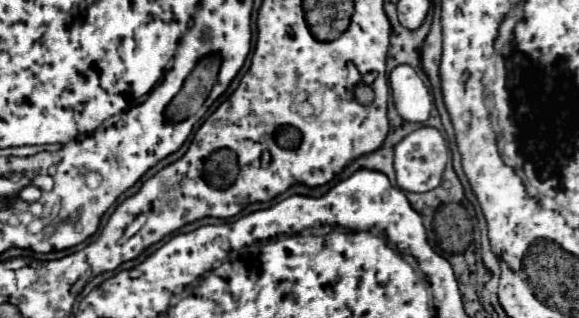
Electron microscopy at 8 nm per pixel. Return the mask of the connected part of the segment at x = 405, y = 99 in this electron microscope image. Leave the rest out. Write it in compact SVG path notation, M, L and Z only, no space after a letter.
M398 66L390 72L390 88L396 110L408 122L426 122L430 116L430 92L422 78L410 66Z

